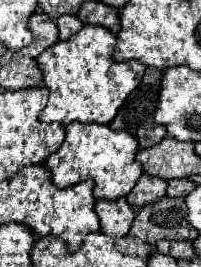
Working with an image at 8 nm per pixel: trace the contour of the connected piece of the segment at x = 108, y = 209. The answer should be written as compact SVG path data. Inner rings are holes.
M127 198L119 200L97 200L95 212L101 222L101 232L109 236L125 236L135 220L135 210L129 206Z

